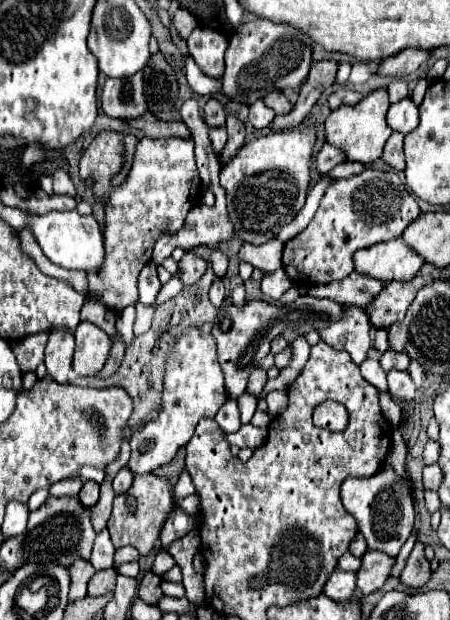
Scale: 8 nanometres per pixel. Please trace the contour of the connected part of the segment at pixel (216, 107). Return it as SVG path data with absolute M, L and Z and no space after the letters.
M210 99L206 105L204 105L204 121L208 127L224 127L224 119L226 119L226 113L224 113L224 107L220 101L216 99Z

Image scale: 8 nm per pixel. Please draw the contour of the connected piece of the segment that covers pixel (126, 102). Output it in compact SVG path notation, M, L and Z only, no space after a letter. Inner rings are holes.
M140 71L126 79L106 79L100 95L102 111L116 119L136 119L144 115L148 107L142 89Z

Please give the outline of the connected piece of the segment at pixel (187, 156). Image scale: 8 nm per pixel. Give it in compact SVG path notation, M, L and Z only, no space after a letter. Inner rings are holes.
M138 139L134 163L120 187L104 205L104 267L88 275L88 295L112 311L138 301L138 275L150 263L154 241L162 233L176 233L188 211L200 201L200 175L194 161L192 139Z

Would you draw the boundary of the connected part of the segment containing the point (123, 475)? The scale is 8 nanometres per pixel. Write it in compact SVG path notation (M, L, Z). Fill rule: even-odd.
M122 467L118 473L116 473L116 477L112 479L112 485L114 485L114 493L124 493L124 491L128 491L128 487L132 485L132 479L134 479L134 475L132 475L132 471L128 471L128 467Z

